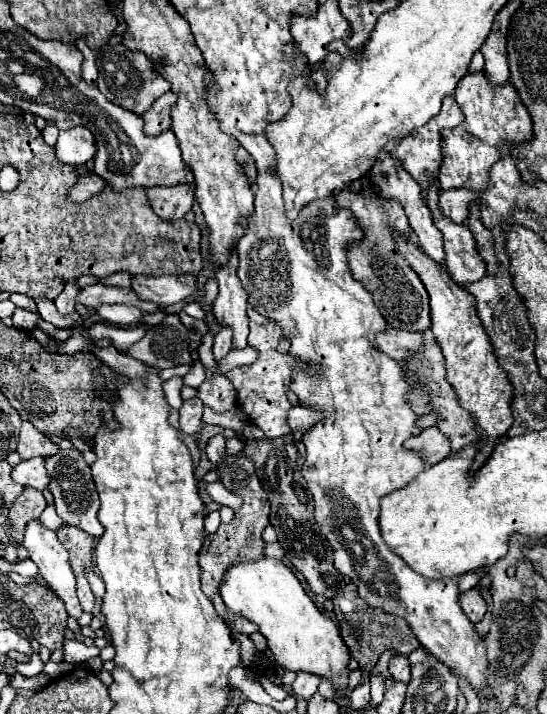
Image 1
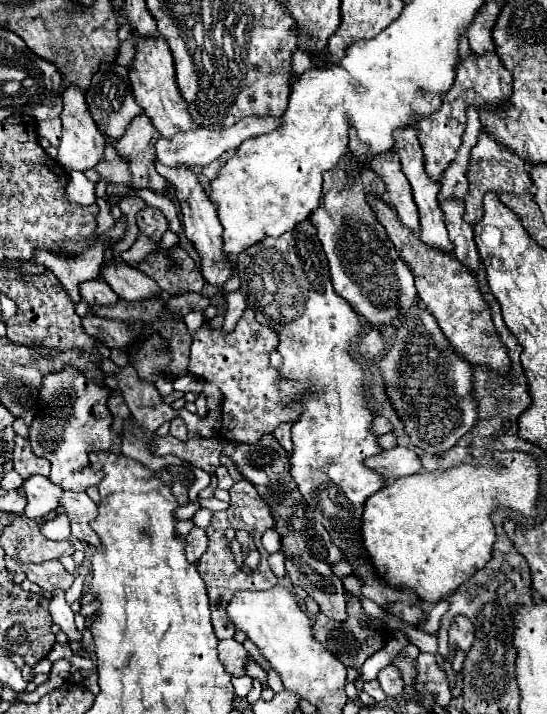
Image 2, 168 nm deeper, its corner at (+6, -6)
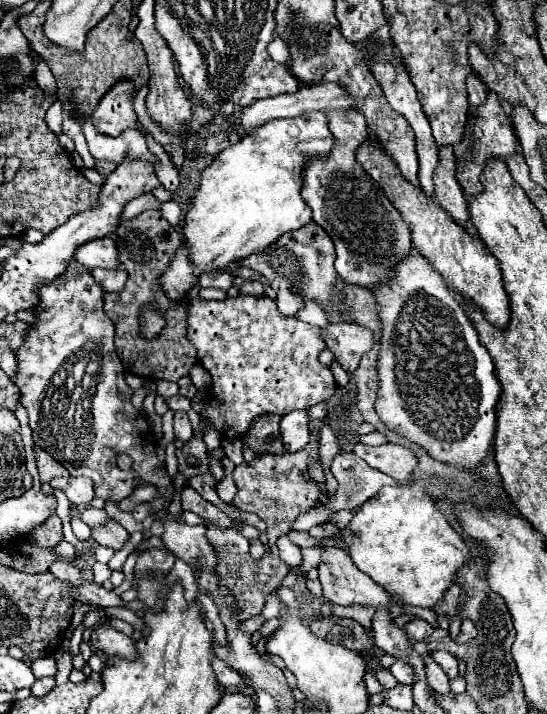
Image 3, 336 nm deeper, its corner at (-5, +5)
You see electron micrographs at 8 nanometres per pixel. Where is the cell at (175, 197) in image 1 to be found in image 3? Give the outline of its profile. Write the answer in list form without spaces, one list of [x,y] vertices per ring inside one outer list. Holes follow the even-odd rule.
[[[144,211],[134,219],[122,221],[114,237],[120,261],[128,271],[128,281],[120,293],[104,295],[104,311],[116,325],[116,351],[126,371],[152,381],[178,381],[186,377],[196,361],[196,349],[186,339],[186,309],[188,303],[170,303],[158,285],[158,277],[168,269],[176,249],[182,245],[182,235],[172,227],[160,211]],[[146,303],[154,303],[166,317],[166,327],[154,341],[144,341],[138,333],[138,313]]]

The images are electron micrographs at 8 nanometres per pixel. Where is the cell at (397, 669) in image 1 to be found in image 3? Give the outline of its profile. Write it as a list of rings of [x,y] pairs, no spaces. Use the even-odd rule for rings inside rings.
[[[396,661],[396,663],[390,667],[390,671],[392,671],[392,675],[396,677],[398,683],[412,685],[412,681],[416,681],[416,673],[414,673],[414,669],[412,669],[408,663],[404,663],[404,661]]]

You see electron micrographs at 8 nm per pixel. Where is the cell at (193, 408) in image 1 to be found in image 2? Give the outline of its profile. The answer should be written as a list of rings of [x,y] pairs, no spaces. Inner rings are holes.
[[[173,418],[173,420],[171,420],[171,430],[169,430],[169,434],[175,436],[175,438],[179,438],[179,440],[183,440],[183,442],[189,440],[187,426],[185,426],[185,422],[183,422],[181,418]]]

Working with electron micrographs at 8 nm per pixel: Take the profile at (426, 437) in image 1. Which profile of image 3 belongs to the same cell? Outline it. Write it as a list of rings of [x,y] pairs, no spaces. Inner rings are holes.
[[[358,443],[354,447],[354,453],[356,453],[356,457],[364,459],[370,467],[390,475],[398,483],[408,483],[412,477],[412,469],[418,463],[410,449],[392,445],[392,443],[386,443],[380,447],[368,447],[368,445]]]

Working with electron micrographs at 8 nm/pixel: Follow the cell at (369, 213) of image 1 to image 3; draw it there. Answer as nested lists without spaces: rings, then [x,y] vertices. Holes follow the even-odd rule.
[[[356,109],[326,111],[330,133],[334,135],[332,153],[304,165],[302,197],[312,209],[312,219],[324,227],[336,247],[336,271],[342,281],[374,289],[390,279],[392,267],[412,249],[410,227],[388,201],[380,185],[356,161],[356,149],[368,139],[364,115]]]

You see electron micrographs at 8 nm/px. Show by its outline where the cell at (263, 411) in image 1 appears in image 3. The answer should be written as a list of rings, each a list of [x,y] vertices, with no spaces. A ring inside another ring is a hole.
[[[250,295],[228,297],[226,301],[206,301],[200,297],[192,297],[188,303],[188,339],[196,345],[200,365],[210,373],[212,387],[208,393],[208,405],[200,413],[200,431],[192,435],[184,447],[176,449],[178,457],[178,473],[186,479],[202,475],[208,471],[208,451],[202,441],[206,427],[216,429],[226,439],[236,439],[252,427],[252,421],[264,413],[292,413],[298,409],[308,409],[320,401],[328,401],[336,393],[336,381],[330,367],[322,365],[318,357],[324,349],[324,341],[320,341],[320,327],[312,327],[308,323],[298,321],[296,317],[280,315],[276,303],[268,297],[256,299]],[[194,455],[200,465],[196,471],[188,471],[186,457]]]

